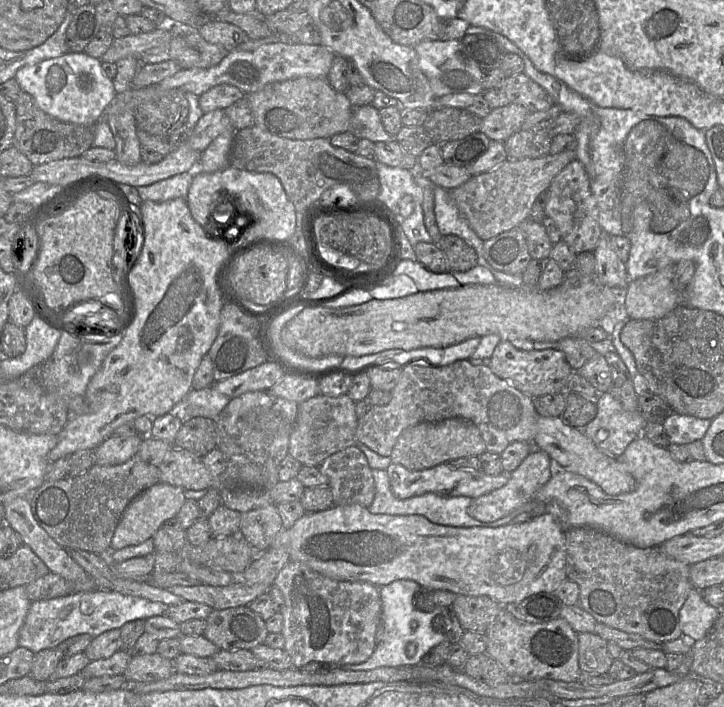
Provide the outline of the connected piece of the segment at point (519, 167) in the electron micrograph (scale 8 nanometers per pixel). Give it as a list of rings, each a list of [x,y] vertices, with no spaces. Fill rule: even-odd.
[[[569,150],[539,158],[506,160],[494,169],[472,176],[464,184],[448,190],[449,196],[471,229],[486,241],[527,220],[536,198],[548,191],[554,177],[574,159],[575,151]]]

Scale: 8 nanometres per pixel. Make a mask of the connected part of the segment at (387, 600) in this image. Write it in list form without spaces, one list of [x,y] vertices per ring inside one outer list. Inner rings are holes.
[[[396,580],[379,587],[382,601],[381,626],[376,634],[376,647],[373,654],[363,663],[342,665],[346,671],[366,671],[379,667],[416,666],[431,648],[446,640],[445,633],[436,632],[432,627],[435,616],[441,615],[445,606],[436,606],[431,612],[417,610],[412,604],[412,598],[421,586],[412,580]],[[411,621],[417,622],[417,628],[412,629]]]

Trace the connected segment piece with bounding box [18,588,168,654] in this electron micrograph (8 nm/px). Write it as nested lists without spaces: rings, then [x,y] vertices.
[[[96,588],[71,592],[65,596],[32,602],[19,632],[18,644],[36,654],[44,649],[57,647],[70,637],[89,634],[94,638],[105,631],[120,629],[129,621],[164,615],[167,609],[168,606],[164,603],[112,590]]]

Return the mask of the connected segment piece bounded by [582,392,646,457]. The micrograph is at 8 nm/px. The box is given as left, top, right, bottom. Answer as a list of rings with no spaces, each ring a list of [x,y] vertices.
[[[609,392],[599,393],[597,414],[582,431],[605,454],[619,457],[646,426],[639,411],[625,410]]]

